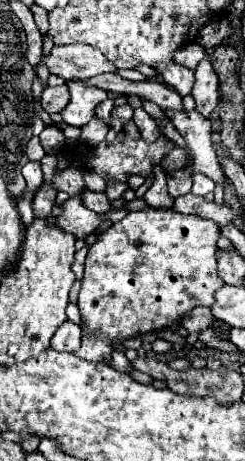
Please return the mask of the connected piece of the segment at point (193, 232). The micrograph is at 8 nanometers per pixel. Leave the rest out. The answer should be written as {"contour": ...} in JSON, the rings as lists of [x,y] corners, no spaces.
{"contour":[[[139,210],[131,212],[111,228],[101,232],[99,240],[89,248],[85,260],[83,286],[79,292],[79,310],[83,320],[81,348],[73,352],[87,362],[107,364],[115,352],[115,344],[123,344],[135,336],[161,332],[181,322],[197,306],[213,306],[213,294],[225,286],[217,274],[217,254],[221,232],[215,222],[197,218],[195,214],[181,214],[177,210]]]}

